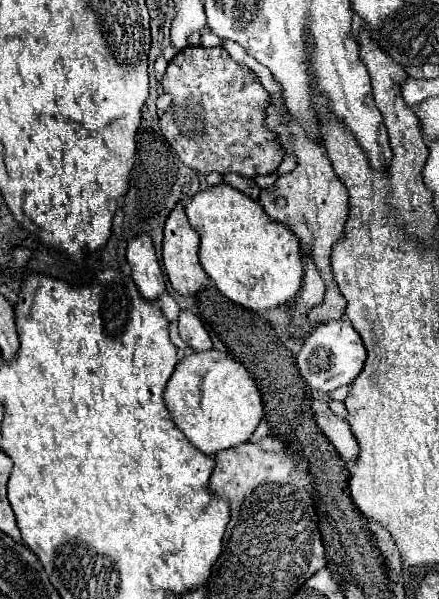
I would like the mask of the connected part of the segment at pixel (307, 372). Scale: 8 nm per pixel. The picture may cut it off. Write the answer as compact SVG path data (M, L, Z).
M345 319L327 321L327 323L317 325L313 329L313 333L309 335L309 339L305 339L303 349L297 357L297 367L311 389L329 393L341 385L349 385L363 369L365 357L367 357L367 353L365 353L363 341L361 341L359 333L351 327L349 321L345 321Z

